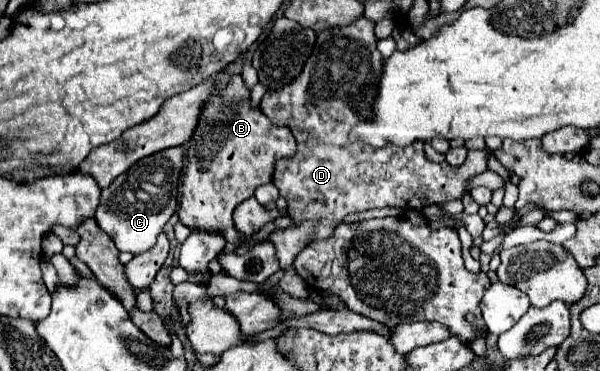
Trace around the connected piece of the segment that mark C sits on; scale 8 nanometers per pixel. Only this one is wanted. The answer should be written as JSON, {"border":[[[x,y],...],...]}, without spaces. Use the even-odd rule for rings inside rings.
{"border":[[[178,146],[168,148],[136,162],[136,166],[128,168],[120,178],[112,182],[112,186],[102,190],[100,206],[96,210],[94,220],[114,240],[120,252],[140,254],[154,246],[164,224],[176,210],[182,164],[184,164],[182,148]],[[126,190],[134,190],[134,200],[126,200]]]}

